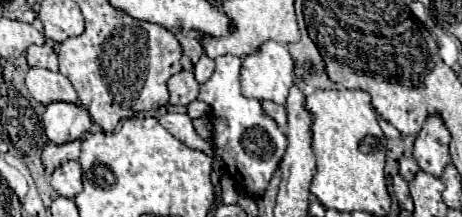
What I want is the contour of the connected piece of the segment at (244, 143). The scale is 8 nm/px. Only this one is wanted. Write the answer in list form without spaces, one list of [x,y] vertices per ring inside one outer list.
[[[234,55],[216,57],[216,69],[212,77],[204,85],[200,85],[198,99],[210,105],[210,121],[214,127],[212,139],[206,141],[198,137],[192,127],[192,119],[182,113],[162,115],[160,125],[166,127],[176,139],[186,143],[188,147],[220,157],[228,165],[228,171],[234,175],[236,183],[242,185],[240,189],[244,189],[246,195],[262,197],[288,147],[288,139],[280,131],[276,121],[264,113],[258,99],[248,99],[240,93],[240,63],[242,61]]]

